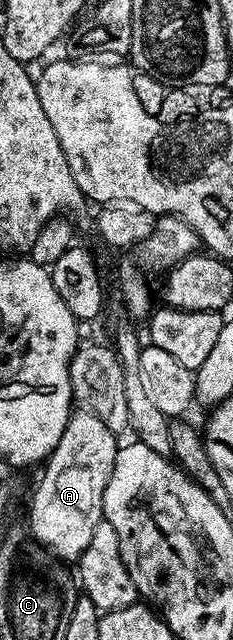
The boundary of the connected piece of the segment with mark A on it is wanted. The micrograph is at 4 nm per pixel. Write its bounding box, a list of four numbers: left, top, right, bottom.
[31,410,121,562]

